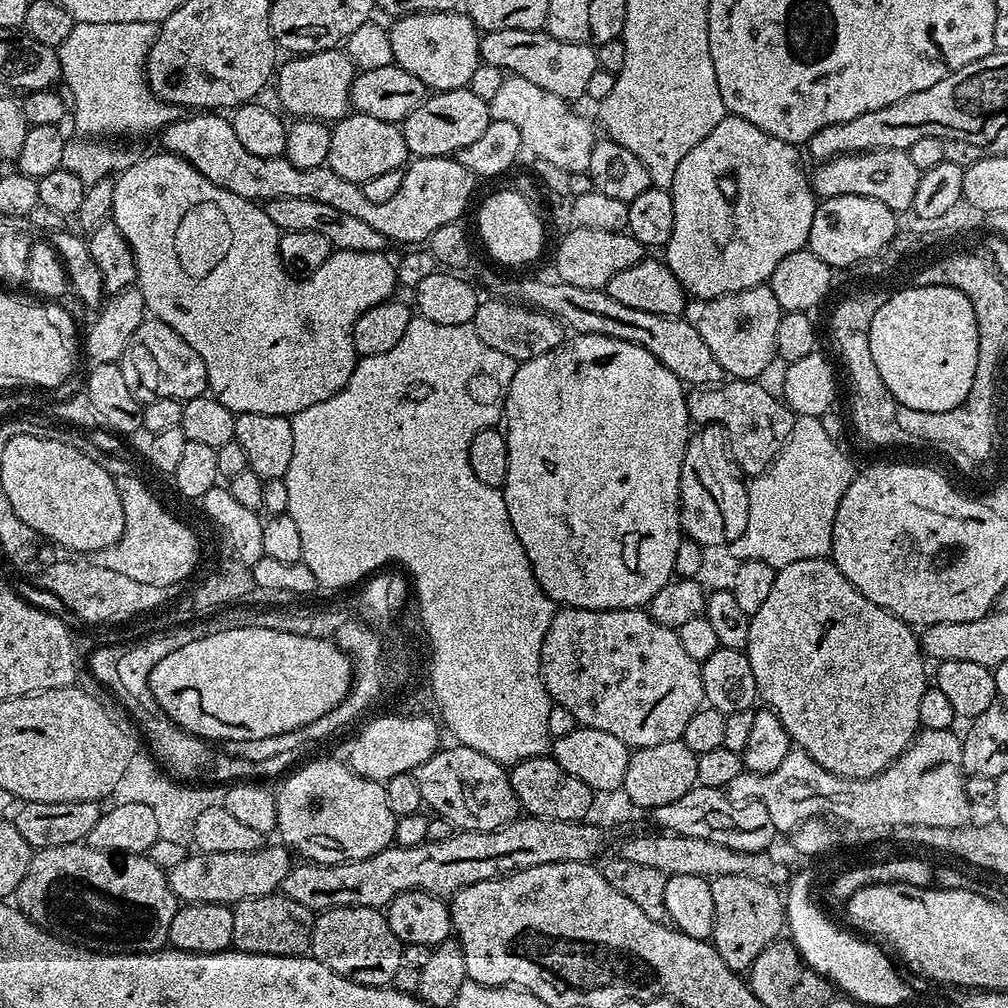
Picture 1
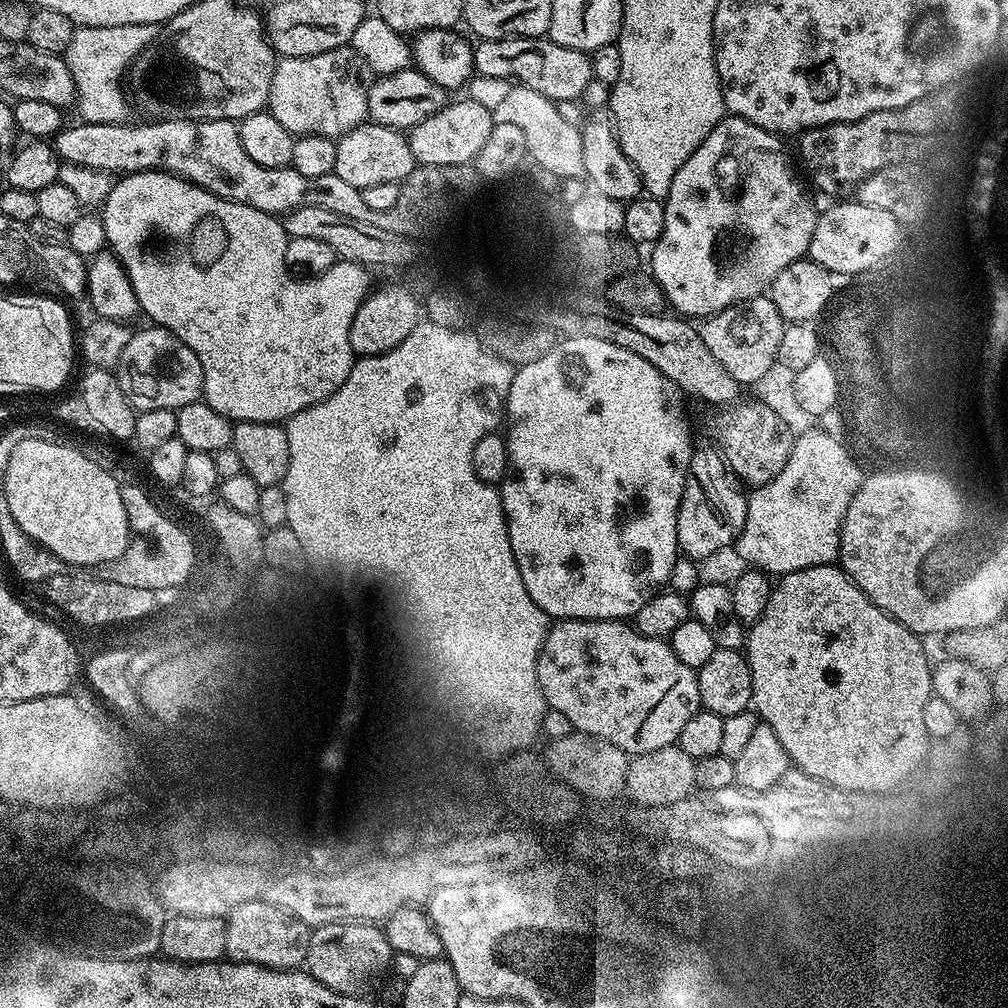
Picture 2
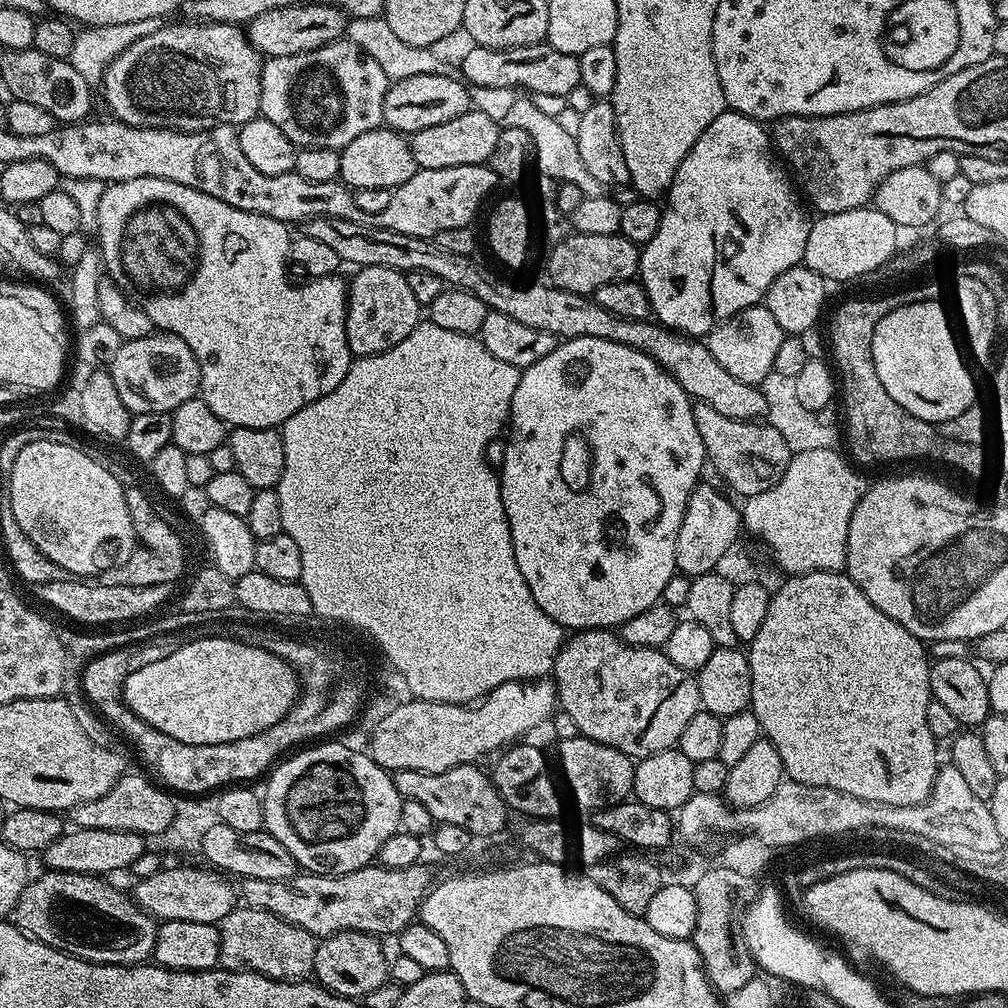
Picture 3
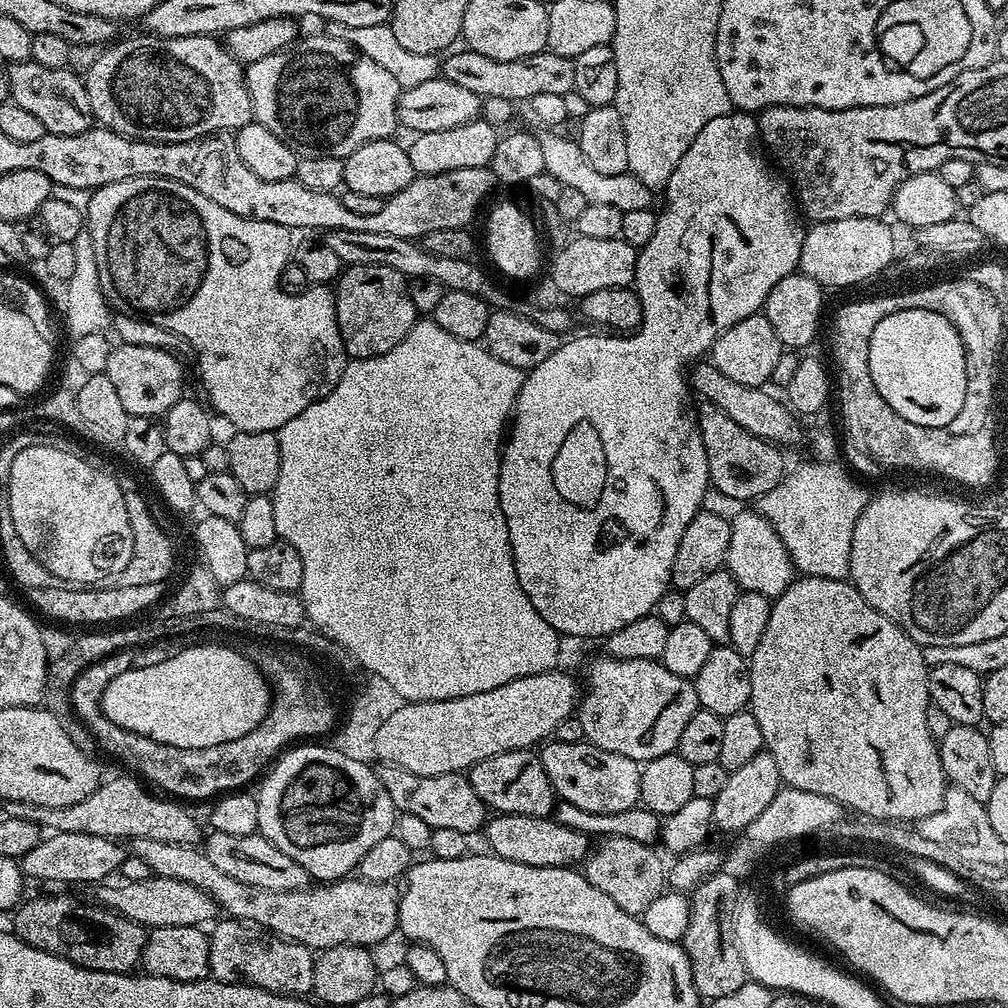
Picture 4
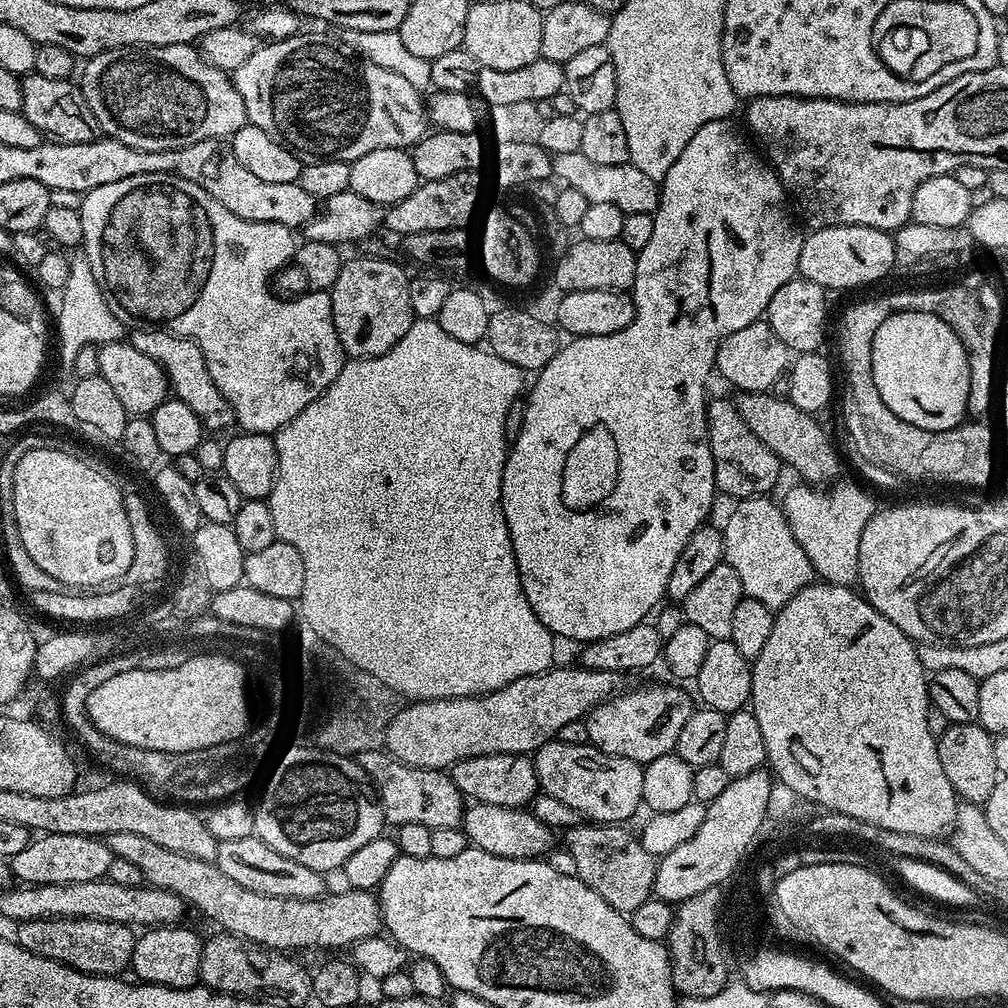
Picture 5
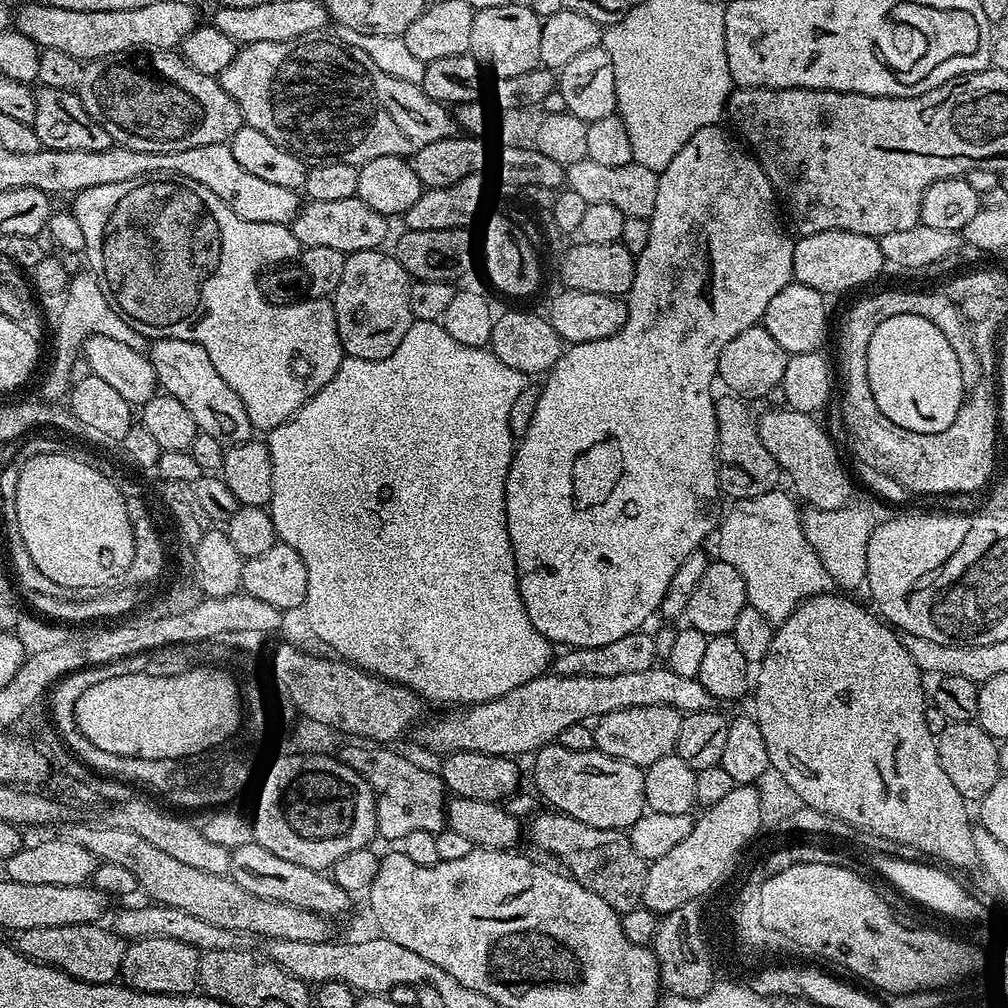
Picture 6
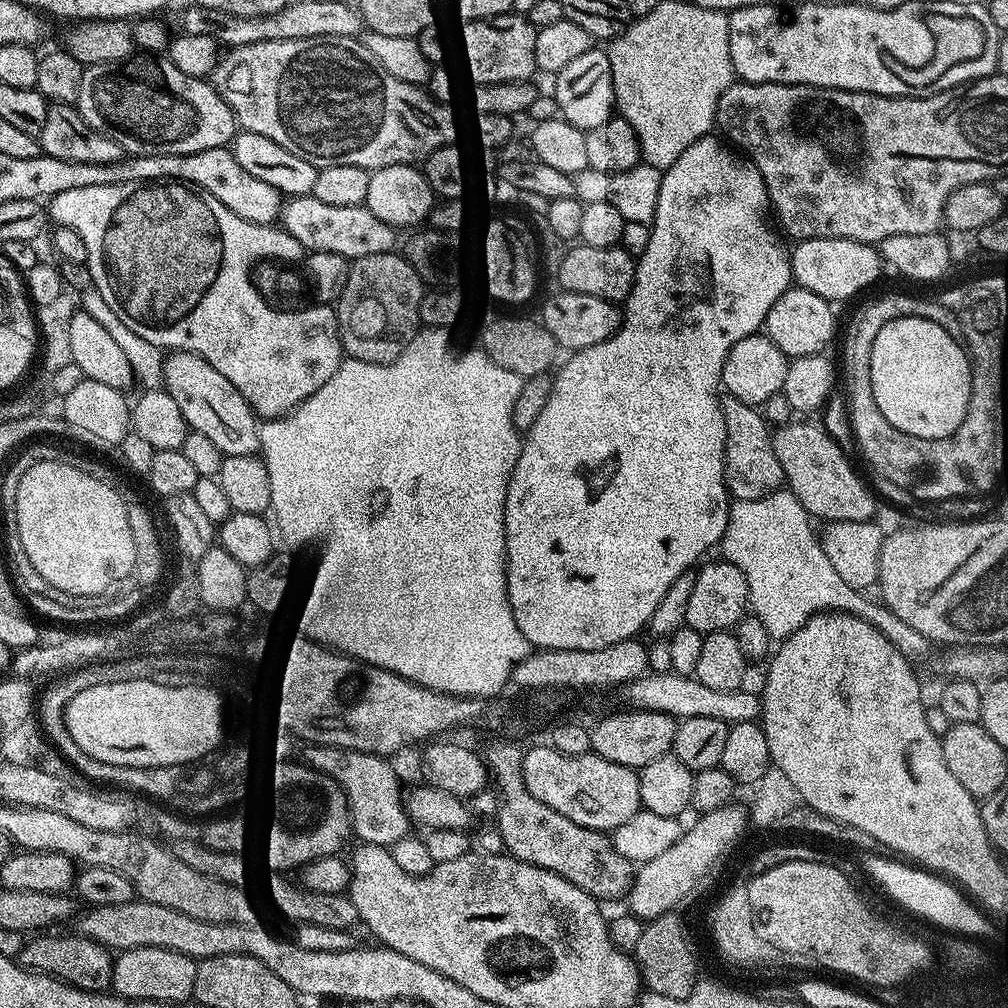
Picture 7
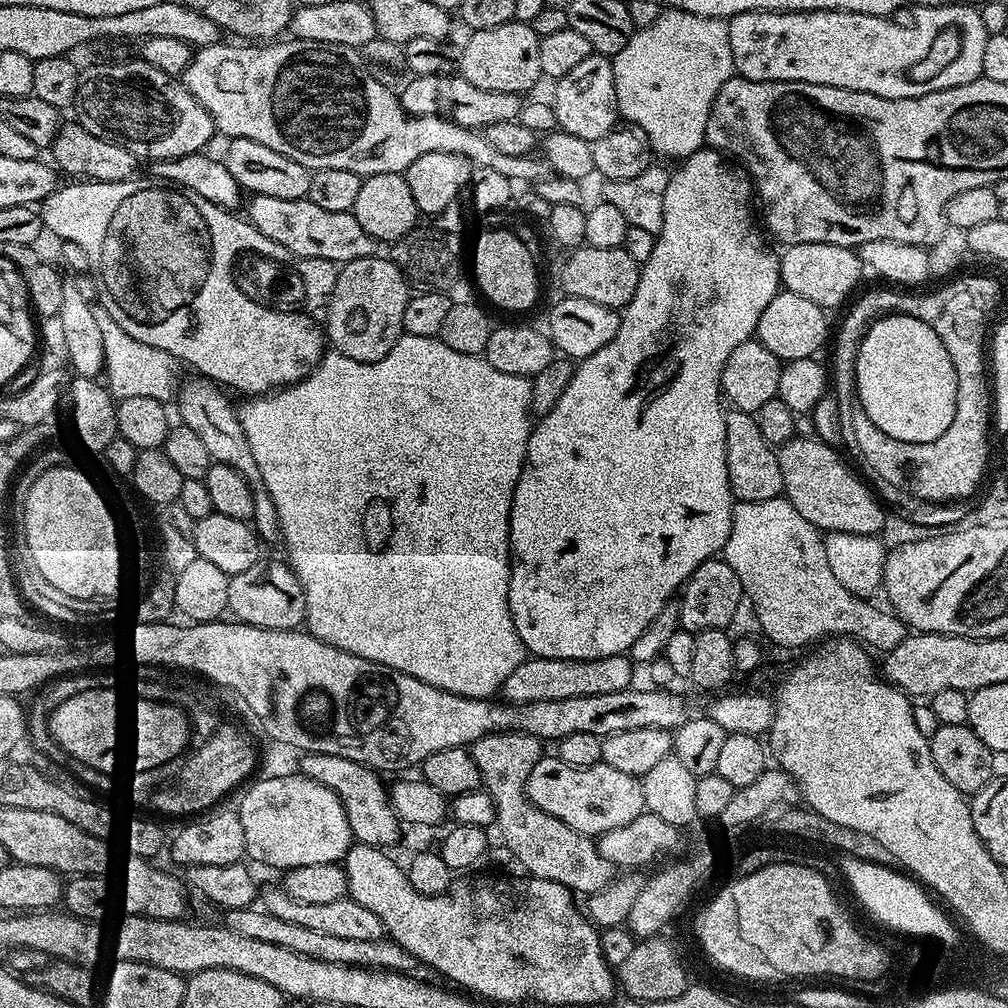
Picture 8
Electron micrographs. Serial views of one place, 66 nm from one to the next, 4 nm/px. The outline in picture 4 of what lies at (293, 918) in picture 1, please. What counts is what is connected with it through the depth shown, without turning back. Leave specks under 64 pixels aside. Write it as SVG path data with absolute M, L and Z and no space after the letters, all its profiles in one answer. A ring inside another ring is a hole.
M235 918L217 919L211 925L210 942L211 979L231 984L252 984L268 992L279 992L282 996L303 997L312 992L314 982L313 949L296 940L285 940L275 932L261 928L259 924L249 924Z

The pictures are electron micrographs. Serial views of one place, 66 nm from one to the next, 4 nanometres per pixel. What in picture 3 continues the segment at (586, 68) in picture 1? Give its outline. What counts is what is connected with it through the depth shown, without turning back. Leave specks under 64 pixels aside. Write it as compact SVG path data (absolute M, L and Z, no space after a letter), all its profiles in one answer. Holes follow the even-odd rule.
M545 42L518 46L517 48L469 47L464 61L458 64L458 72L469 85L478 87L510 87L517 90L525 88L540 96L560 96L567 98L570 90L580 84L580 58L562 54Z

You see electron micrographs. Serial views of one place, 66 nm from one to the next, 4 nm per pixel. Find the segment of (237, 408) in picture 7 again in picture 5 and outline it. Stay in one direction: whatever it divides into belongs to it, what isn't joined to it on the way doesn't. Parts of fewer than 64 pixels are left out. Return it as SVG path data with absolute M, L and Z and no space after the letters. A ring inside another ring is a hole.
M144 326L141 332L131 333L130 343L133 348L149 355L155 360L168 377L168 383L175 399L186 402L194 414L198 414L200 423L212 434L220 434L223 428L233 427L236 424L236 410L233 408L224 391L214 382L210 370L206 366L206 358L195 340L189 340L182 336L175 336L172 332L157 330L152 326Z

